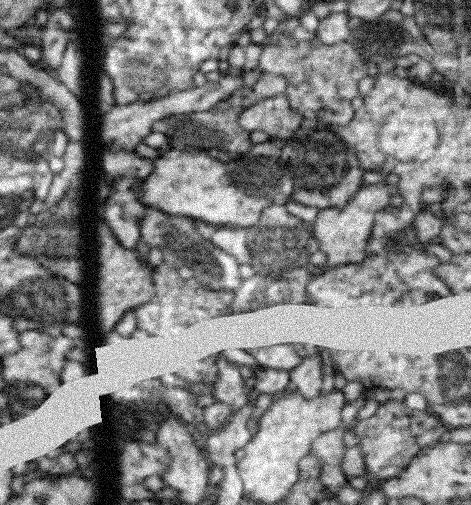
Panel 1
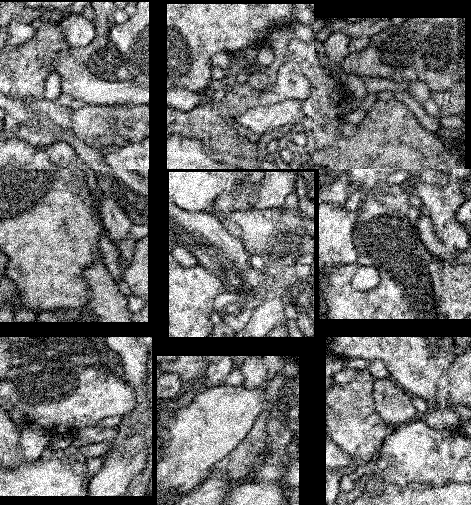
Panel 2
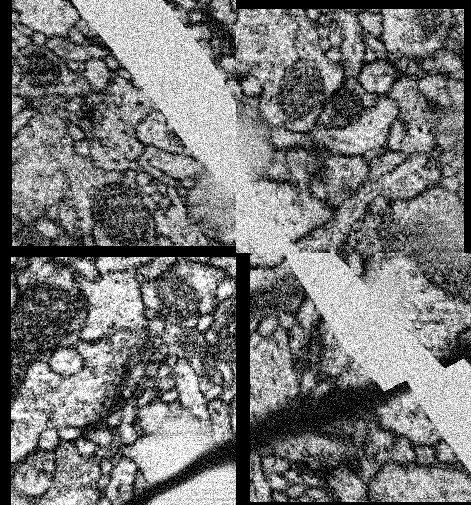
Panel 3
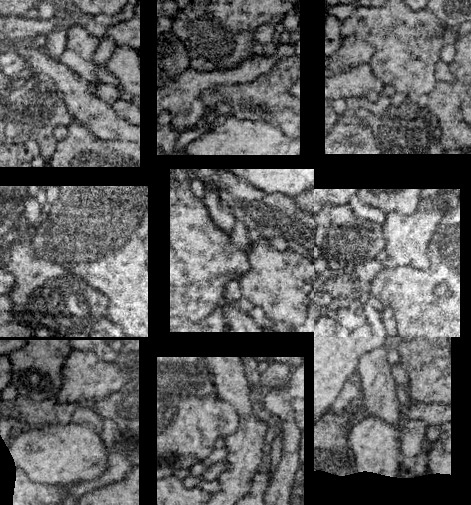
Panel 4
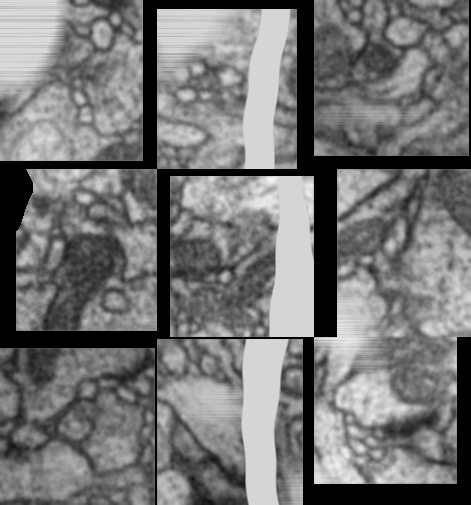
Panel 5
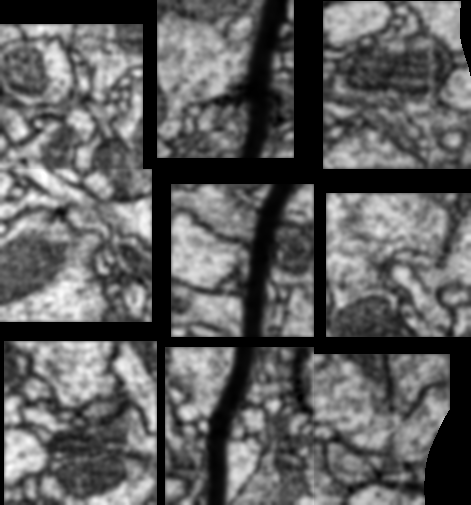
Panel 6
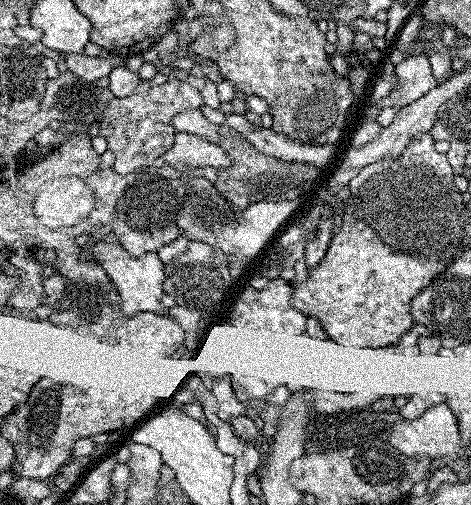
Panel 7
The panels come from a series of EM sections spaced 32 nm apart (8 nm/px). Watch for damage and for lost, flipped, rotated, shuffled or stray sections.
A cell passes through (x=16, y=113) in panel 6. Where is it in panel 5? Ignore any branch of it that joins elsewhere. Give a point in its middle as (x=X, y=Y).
(x=460, y=37)

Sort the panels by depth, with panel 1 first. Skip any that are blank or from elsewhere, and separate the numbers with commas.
1, 7, 4, 5, 3, 2, 6

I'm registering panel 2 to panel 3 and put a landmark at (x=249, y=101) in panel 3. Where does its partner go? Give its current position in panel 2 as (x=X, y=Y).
(x=221, y=74)

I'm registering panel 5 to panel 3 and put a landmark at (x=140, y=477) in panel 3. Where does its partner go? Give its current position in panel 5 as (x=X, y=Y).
(x=176, y=419)

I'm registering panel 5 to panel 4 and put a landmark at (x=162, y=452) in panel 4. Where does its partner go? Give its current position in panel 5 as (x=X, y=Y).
(x=402, y=420)

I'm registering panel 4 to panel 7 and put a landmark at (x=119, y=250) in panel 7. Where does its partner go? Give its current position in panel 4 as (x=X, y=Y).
(x=423, y=203)

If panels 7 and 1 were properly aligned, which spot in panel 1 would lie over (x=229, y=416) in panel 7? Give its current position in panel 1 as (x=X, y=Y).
(x=230, y=405)

